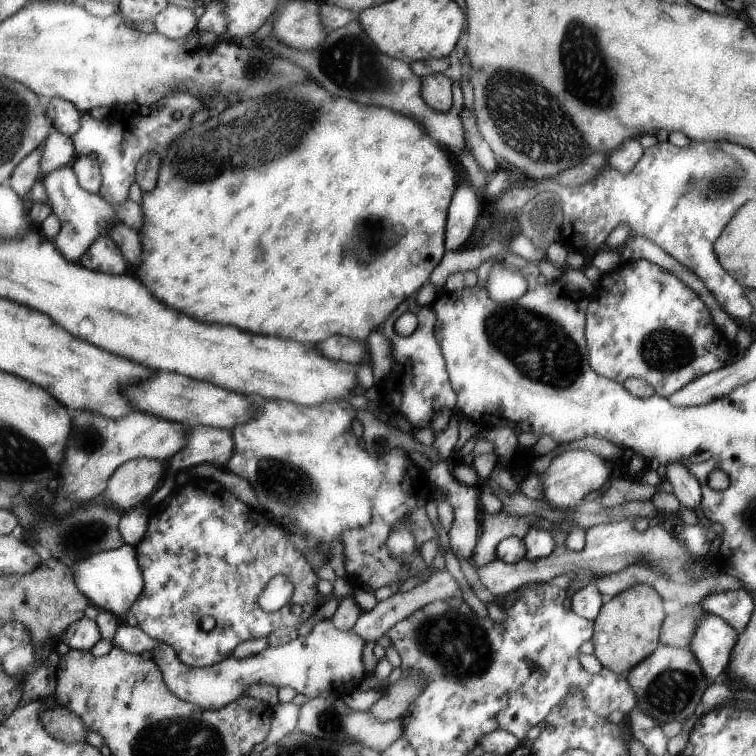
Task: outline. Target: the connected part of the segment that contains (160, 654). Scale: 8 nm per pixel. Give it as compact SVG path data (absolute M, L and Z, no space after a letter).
M331 619L319 620L306 636L297 636L286 644L270 645L260 654L250 658L237 659L233 654L212 667L191 667L177 655L173 646L148 636L139 626L132 627L124 620L111 641L126 652L140 655L144 650L154 652L153 659L161 668L165 683L170 690L182 700L196 703L200 708L218 710L236 700L251 686L272 685L277 689L290 686L297 693L309 699L328 692L336 698L343 698L358 688L368 675L363 665L365 640L357 633L342 631Z

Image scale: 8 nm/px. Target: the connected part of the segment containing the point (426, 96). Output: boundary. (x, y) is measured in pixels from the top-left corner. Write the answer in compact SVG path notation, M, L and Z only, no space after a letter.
M442 73L425 76L421 78L421 96L430 108L445 113L452 106L452 82Z

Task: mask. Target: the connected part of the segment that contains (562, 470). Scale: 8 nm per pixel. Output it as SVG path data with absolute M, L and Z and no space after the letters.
M582 449L563 452L552 460L548 470L538 475L541 477L545 500L550 506L560 509L576 506L589 492L598 490L606 481L612 479L610 468L600 455L596 456L594 452Z

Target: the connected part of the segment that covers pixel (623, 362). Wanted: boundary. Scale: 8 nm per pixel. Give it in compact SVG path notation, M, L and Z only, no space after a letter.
M638 259L622 264L610 274L603 274L596 282L598 296L590 301L587 317L587 347L590 348L589 363L602 376L622 383L626 379L638 377L653 385L655 394L668 398L694 378L719 369L731 361L733 344L712 322L710 311L698 294L684 285L674 274L648 261Z

